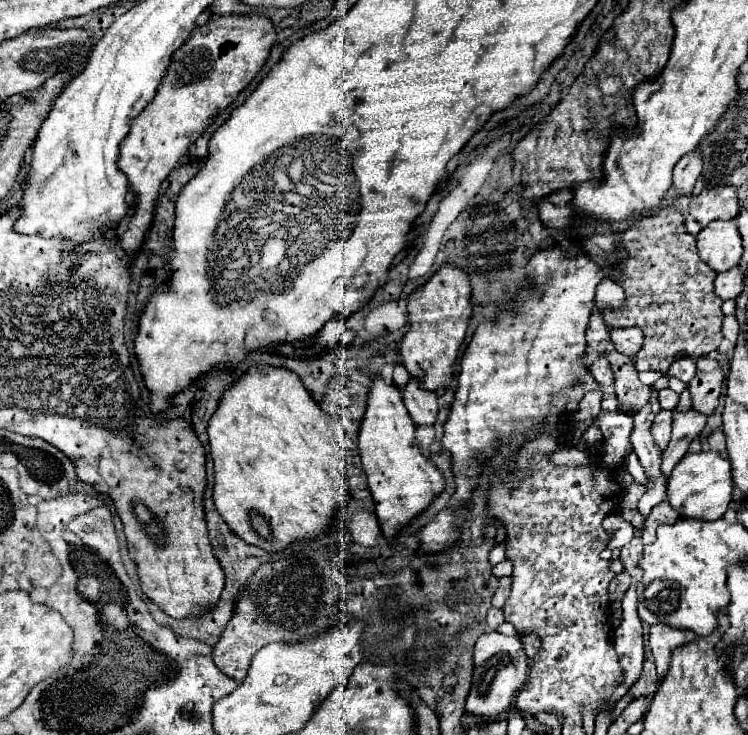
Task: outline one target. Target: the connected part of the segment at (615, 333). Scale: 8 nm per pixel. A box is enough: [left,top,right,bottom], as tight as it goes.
[610,327,644,357]

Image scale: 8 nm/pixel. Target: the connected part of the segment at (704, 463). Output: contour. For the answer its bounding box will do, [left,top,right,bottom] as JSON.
[668,451,732,521]

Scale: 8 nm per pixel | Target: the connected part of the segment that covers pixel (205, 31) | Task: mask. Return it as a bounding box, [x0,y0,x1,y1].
[116,15,276,255]

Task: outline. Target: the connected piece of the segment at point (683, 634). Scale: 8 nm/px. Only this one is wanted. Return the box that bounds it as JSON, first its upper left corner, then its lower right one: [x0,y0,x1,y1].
[648,623,696,681]

